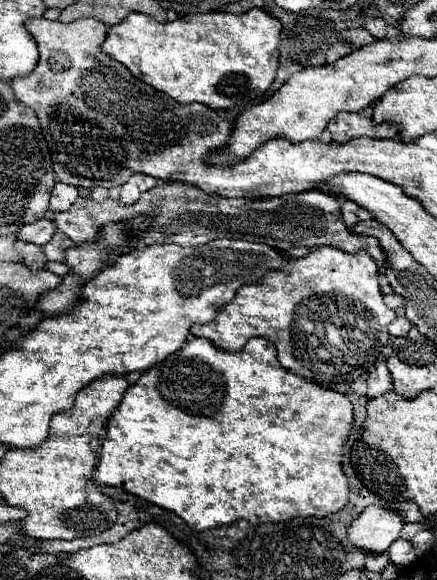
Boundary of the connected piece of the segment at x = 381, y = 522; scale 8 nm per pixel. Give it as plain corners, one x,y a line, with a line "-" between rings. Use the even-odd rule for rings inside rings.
371,505
347,527
347,537
365,553
385,553
399,537
401,527
403,521
399,513

